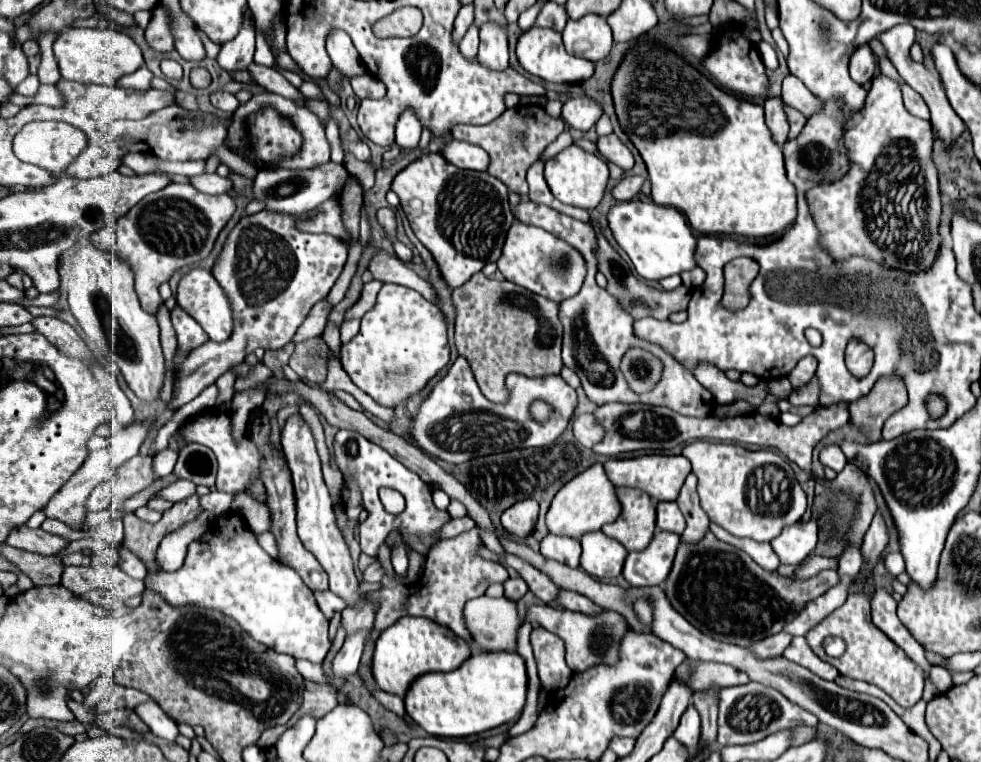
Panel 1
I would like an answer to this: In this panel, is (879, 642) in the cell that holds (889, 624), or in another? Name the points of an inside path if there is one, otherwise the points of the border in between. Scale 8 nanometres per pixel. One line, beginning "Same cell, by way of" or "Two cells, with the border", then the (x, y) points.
Two cells, with the border (871, 594), (872, 622), (890, 640), (893, 640), (900, 646), (907, 654), (907, 657), (923, 670), (924, 689), (922, 699)

